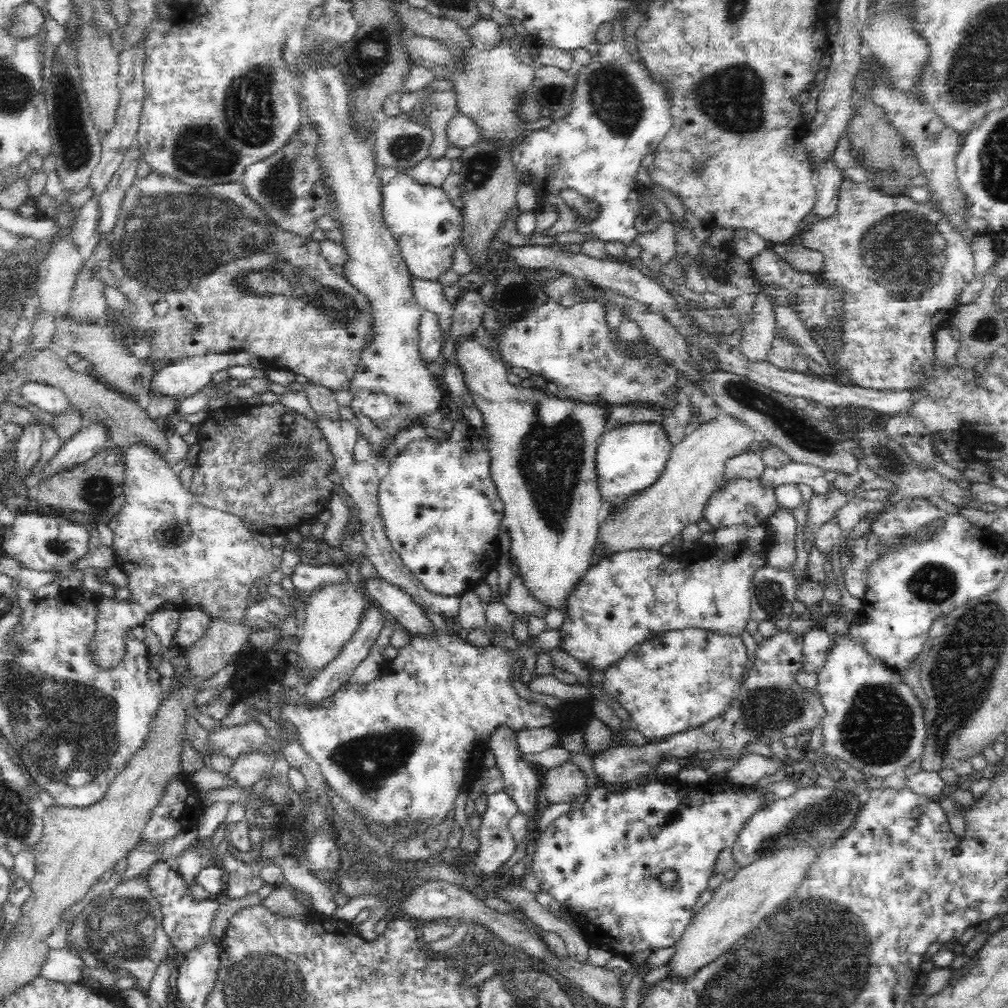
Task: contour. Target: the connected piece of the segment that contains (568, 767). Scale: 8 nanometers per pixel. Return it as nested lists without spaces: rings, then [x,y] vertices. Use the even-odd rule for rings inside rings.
[[[572,762],[548,770],[543,787],[544,797],[550,805],[574,802],[578,796],[587,793],[586,778]]]

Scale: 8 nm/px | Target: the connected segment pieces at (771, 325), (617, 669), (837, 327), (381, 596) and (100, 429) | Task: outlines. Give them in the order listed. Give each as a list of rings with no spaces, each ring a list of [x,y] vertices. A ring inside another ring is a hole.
[[[760,292],[756,296],[753,324],[747,324],[737,350],[750,362],[766,362],[775,340],[775,315],[772,302],[767,294]]]
[[[683,628],[658,633],[652,640],[630,648],[626,655],[606,669],[600,689],[617,701],[631,716],[631,723],[649,740],[664,740],[669,736],[701,727],[720,716],[733,699],[734,691],[746,668],[746,646],[742,637],[730,636],[701,628]]]
[[[843,179],[841,184],[836,210],[828,218],[814,221],[800,235],[802,245],[812,250],[818,250],[823,255],[823,264],[819,267],[822,277],[826,278],[827,283],[830,283],[832,287],[838,287],[844,291],[840,312],[828,322],[827,328],[827,330],[838,331],[840,334],[840,344],[834,349],[835,355],[838,356],[838,362],[834,365],[837,372],[848,378],[852,385],[875,390],[901,391],[918,384],[923,377],[919,374],[919,369],[934,361],[934,356],[936,356],[936,347],[934,347],[936,331],[950,327],[950,321],[956,315],[956,310],[960,308],[959,297],[963,289],[970,285],[975,278],[974,255],[968,244],[962,239],[962,235],[958,231],[954,231],[952,224],[944,221],[942,215],[932,209],[931,205],[920,204],[907,194],[892,196],[880,192],[878,188],[873,188],[869,183],[856,183],[846,179]]]
[[[379,576],[362,578],[368,598],[373,599],[390,619],[412,636],[432,636],[434,625],[413,598]]]
[[[101,423],[83,427],[72,437],[63,441],[56,456],[45,466],[44,475],[52,476],[60,470],[68,470],[86,462],[100,450],[108,448],[110,432]]]

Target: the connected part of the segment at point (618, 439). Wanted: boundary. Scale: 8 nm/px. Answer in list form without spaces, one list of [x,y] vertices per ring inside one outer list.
[[[660,422],[618,425],[605,432],[600,438],[595,460],[602,500],[612,508],[656,482],[664,470],[672,447]]]

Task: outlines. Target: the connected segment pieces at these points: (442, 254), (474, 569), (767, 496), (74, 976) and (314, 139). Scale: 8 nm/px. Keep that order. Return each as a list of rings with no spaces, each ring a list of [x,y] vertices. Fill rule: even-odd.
[[[398,174],[383,185],[381,210],[385,226],[393,233],[412,276],[435,282],[451,268],[452,252],[462,234],[463,213],[452,205],[441,187],[420,184],[413,178]]]
[[[456,422],[453,430],[444,439],[424,436],[408,443],[398,452],[398,456],[394,456],[394,460],[390,460],[385,474],[380,476],[377,490],[378,508],[383,520],[385,533],[391,542],[392,550],[394,550],[395,554],[398,554],[405,567],[426,587],[426,590],[434,592],[434,594],[439,594],[440,596],[461,596],[468,590],[472,591],[480,585],[480,582],[486,579],[489,572],[496,570],[499,564],[502,553],[498,545],[498,536],[502,533],[500,523],[504,507],[502,499],[498,494],[497,486],[491,477],[490,465],[491,456],[487,449],[487,437],[480,436],[479,432],[468,424]]]
[[[738,479],[730,481],[708,499],[703,512],[703,526],[708,529],[721,529],[747,522],[749,526],[766,525],[766,520],[776,512],[780,506],[776,503],[773,488],[760,485],[758,479]]]
[[[66,948],[49,949],[37,979],[44,978],[48,981],[63,982],[64,984],[78,983],[81,978],[80,968],[82,968],[82,964],[85,964],[83,959]]]
[[[304,124],[304,126],[299,127],[296,134],[284,147],[257,163],[249,164],[242,172],[239,181],[242,188],[245,189],[246,196],[257,201],[265,215],[278,228],[308,238],[312,238],[312,233],[318,228],[318,220],[326,214],[328,204],[323,174],[319,170],[319,157],[315,154],[318,143],[319,132],[310,124]]]

